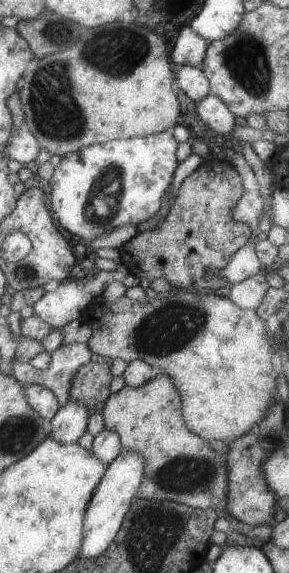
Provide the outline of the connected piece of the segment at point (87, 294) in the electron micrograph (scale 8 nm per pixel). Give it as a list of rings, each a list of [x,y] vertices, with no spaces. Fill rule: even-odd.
[[[120,264],[115,271],[99,271],[91,279],[65,281],[33,306],[35,316],[54,329],[62,329],[68,323],[81,318],[93,300],[103,296],[107,284],[124,281],[128,275],[126,265]]]

